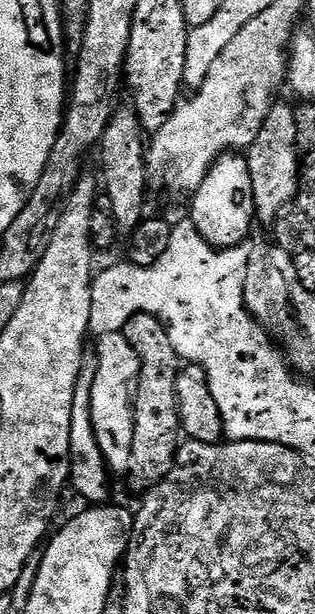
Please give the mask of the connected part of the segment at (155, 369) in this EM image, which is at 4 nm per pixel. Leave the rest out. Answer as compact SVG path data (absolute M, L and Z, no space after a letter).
M137 313L129 317L123 326L123 336L137 353L139 382L135 389L135 416L133 417L133 457L129 480L139 493L146 493L156 487L169 473L175 463L175 453L181 442L177 403L177 379L181 370L179 354L169 341L165 325L157 317Z

